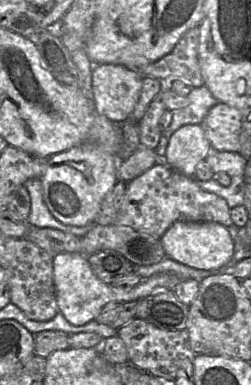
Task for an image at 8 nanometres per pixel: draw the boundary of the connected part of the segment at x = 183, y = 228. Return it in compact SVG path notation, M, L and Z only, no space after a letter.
M174 222L160 238L167 257L200 270L217 270L234 254L234 242L227 227L216 222Z

